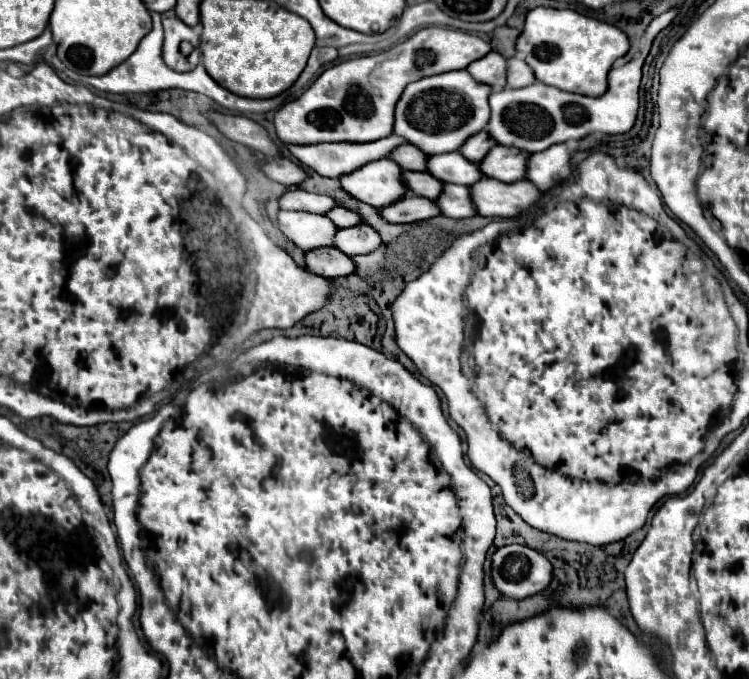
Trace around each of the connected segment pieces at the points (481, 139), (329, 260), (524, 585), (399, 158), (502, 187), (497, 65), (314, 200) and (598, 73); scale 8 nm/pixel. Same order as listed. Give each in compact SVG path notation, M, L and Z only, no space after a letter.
M483 130L473 138L469 138L469 142L465 142L465 146L461 146L459 152L465 154L465 158L469 158L471 162L481 162L493 146L497 146L497 142L491 138L489 132Z
M317 248L307 252L307 270L313 270L315 274L321 274L325 278L339 278L355 274L357 266L351 260L351 256L343 254L337 248Z
M509 544L493 554L493 584L505 598L527 598L545 590L553 568L543 554L521 544Z
M403 144L399 146L389 158L393 158L395 162L401 162L401 166L405 166L407 170L427 170L427 160L429 154L425 154L423 150L419 150L413 144Z
M485 178L473 184L473 200L477 214L515 218L523 210L531 208L543 198L543 192L529 180L521 182L501 182L495 178Z
M489 52L485 58L473 62L467 68L477 82L485 82L495 90L503 90L507 86L507 60L499 52Z
M301 188L293 192L285 192L279 204L281 204L281 210L305 210L305 212L315 212L315 214L327 214L329 210L339 206L337 200L333 200L331 196L305 192Z
M535 8L527 14L525 28L517 38L517 52L525 56L539 82L585 96L607 92L607 74L615 58L625 56L627 50L629 38L621 28L577 14L575 10Z

